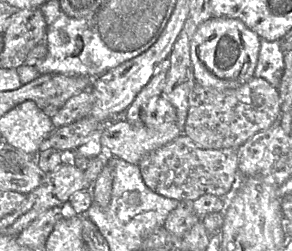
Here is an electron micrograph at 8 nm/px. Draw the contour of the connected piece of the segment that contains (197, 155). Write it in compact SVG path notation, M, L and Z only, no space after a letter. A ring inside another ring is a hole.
M180 134L146 154L138 166L147 187L166 198L194 201L204 194L225 198L238 179L238 148L202 149Z

